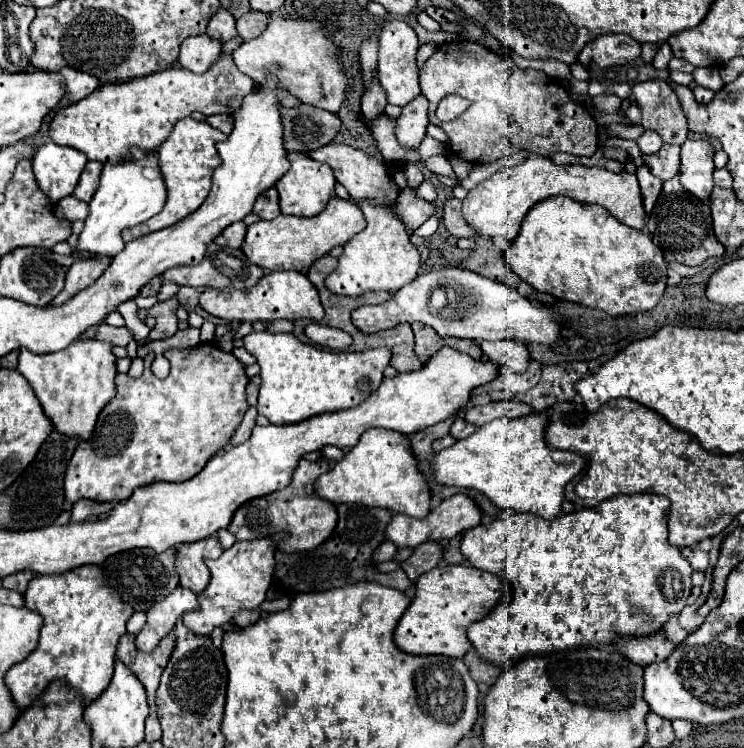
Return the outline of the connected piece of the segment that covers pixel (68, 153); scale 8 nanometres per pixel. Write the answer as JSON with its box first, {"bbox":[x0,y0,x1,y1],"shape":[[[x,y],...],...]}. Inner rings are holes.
{"bbox":[32,142,88,204],"shape":[[[54,142],[40,146],[32,158],[36,182],[52,204],[72,194],[86,162],[88,158],[84,158],[82,152]]]}

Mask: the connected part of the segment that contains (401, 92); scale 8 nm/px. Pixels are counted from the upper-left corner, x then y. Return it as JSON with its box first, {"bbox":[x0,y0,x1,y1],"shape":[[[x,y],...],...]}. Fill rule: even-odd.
{"bbox":[378,20,420,106],"shape":[[[400,20],[384,22],[378,36],[378,80],[386,92],[388,104],[406,106],[412,98],[420,94],[418,86],[418,68],[416,68],[416,50],[418,50],[416,32]]]}

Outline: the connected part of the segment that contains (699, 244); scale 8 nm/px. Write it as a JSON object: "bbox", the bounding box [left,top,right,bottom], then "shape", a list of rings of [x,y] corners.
{"bbox":[648,178,724,266],"shape":[[[678,178],[664,182],[662,192],[648,220],[648,232],[652,236],[652,242],[658,248],[662,248],[668,260],[676,260],[686,266],[700,266],[706,258],[724,254],[724,246],[716,240],[712,232],[712,216],[708,200],[696,200],[696,196],[684,190]]]}

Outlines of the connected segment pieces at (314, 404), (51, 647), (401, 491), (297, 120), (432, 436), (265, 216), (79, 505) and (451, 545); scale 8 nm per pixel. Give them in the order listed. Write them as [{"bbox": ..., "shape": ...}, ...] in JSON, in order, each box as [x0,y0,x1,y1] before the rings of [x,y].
[{"bbox":[242,332,390,424],"shape":[[[252,332],[242,338],[244,348],[256,358],[260,366],[260,396],[258,396],[258,414],[266,416],[272,424],[296,424],[320,414],[332,414],[346,408],[352,408],[364,402],[384,380],[384,370],[390,364],[388,348],[374,348],[364,352],[326,352],[312,344],[296,340],[292,334],[270,334],[270,332]]]},{"bbox":[4,566,134,710],"shape":[[[80,566],[62,574],[32,578],[24,602],[44,618],[44,626],[36,650],[4,676],[18,710],[30,708],[54,680],[74,686],[86,702],[94,702],[112,680],[116,644],[126,634],[126,622],[134,610],[108,590],[98,566]]]},{"bbox":[314,428,430,518],"shape":[[[380,428],[366,430],[360,442],[350,448],[330,472],[316,480],[314,492],[332,504],[378,506],[412,518],[424,518],[430,510],[430,490],[424,476],[418,472],[418,460],[410,450],[408,438]]]},{"bbox":[282,104,340,152],"shape":[[[300,104],[296,108],[282,108],[284,122],[284,146],[288,152],[310,152],[332,142],[340,130],[336,114],[316,106]]]},{"bbox":[412,414,456,460],"shape":[[[454,414],[452,418],[446,418],[446,420],[440,422],[440,424],[434,424],[434,426],[430,426],[430,428],[424,428],[424,430],[416,432],[414,438],[412,438],[412,448],[414,448],[414,452],[416,452],[416,458],[420,458],[420,460],[432,460],[432,456],[434,456],[434,452],[432,452],[432,442],[438,440],[438,438],[448,436],[450,424],[452,424],[454,420],[456,420],[456,414]]]},{"bbox":[254,188,280,220],"shape":[[[268,188],[266,192],[262,192],[256,202],[254,202],[254,212],[262,218],[262,220],[272,220],[280,214],[280,206],[278,206],[278,192],[276,188]]]},{"bbox":[70,500,112,522],"shape":[[[78,500],[72,508],[70,522],[84,522],[88,518],[96,518],[104,512],[108,512],[112,504],[102,504],[102,502],[92,502],[92,500]]]},{"bbox":[444,534,464,564],"shape":[[[458,534],[458,536],[454,536],[454,538],[446,544],[446,548],[444,548],[444,560],[446,560],[448,564],[462,564],[462,562],[464,562],[464,556],[462,556],[462,552],[460,552],[460,540],[462,540],[462,536]]]}]

